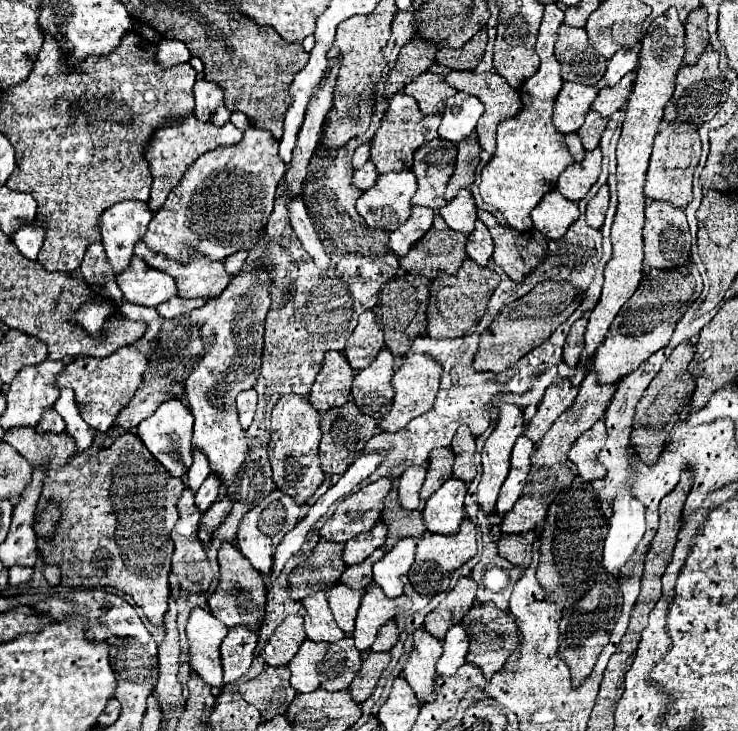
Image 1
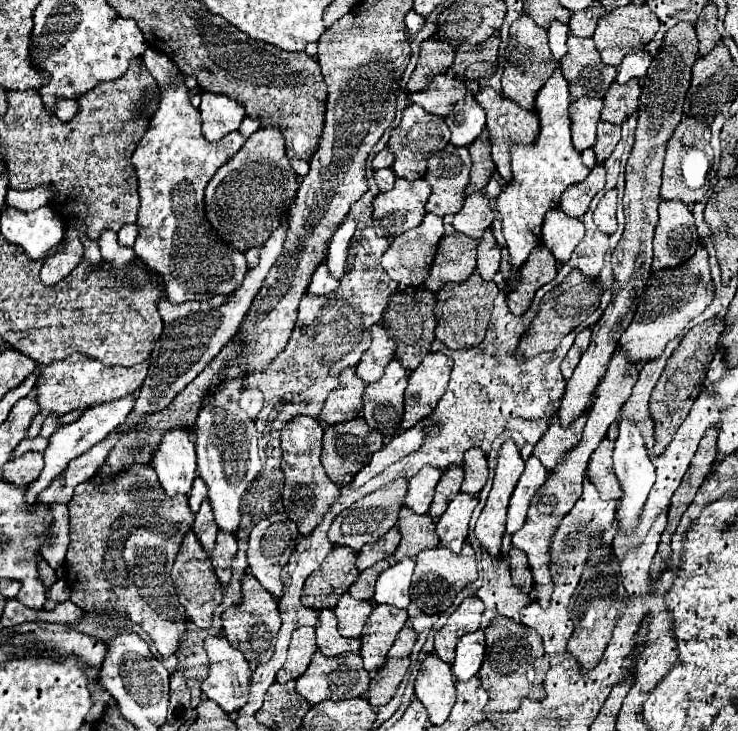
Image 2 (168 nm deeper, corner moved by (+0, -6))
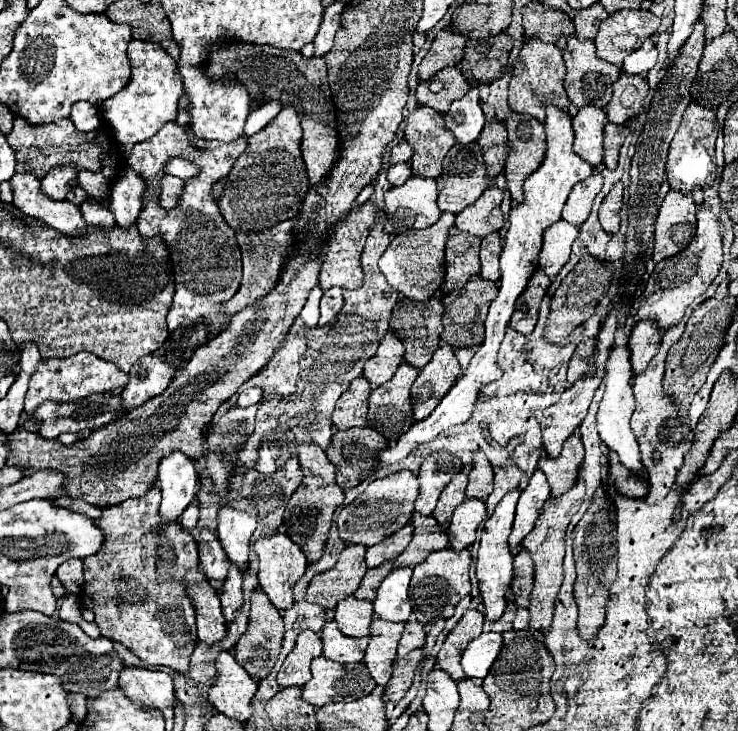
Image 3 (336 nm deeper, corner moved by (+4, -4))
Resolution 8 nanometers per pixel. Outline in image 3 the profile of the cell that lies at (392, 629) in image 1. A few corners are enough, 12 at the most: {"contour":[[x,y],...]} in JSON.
{"contour":[[419,621],[405,623],[397,655],[405,657],[425,645],[427,633]]}

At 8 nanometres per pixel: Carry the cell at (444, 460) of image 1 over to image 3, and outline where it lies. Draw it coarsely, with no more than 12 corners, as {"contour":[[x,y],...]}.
{"contour":[[457,473],[443,489],[433,517],[449,527],[453,511],[465,501],[469,479]]}

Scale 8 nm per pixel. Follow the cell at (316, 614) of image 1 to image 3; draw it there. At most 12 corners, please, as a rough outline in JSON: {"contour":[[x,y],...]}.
{"contour":[[335,621],[323,631],[323,657],[363,661],[369,637],[347,637]]}

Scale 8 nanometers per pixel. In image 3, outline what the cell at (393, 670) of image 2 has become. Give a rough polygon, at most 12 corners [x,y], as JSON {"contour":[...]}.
{"contour":[[423,649],[397,657],[395,671],[385,687],[389,701],[405,697],[415,669],[425,659]]}

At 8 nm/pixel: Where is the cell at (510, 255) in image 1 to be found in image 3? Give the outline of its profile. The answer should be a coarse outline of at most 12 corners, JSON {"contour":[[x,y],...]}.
{"contour":[[545,271],[531,277],[515,303],[509,323],[529,335],[539,319],[539,305],[551,279]]}

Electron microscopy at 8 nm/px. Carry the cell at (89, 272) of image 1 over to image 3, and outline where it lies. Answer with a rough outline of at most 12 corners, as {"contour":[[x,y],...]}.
{"contour":[[31,173],[11,179],[13,205],[65,235],[85,235],[77,205],[45,197]]}

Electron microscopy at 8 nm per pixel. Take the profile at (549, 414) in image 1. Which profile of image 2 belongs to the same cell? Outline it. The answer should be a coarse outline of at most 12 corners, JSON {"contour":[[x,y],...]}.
{"contour":[[553,415],[533,447],[549,471],[579,443],[587,417],[563,425]]}

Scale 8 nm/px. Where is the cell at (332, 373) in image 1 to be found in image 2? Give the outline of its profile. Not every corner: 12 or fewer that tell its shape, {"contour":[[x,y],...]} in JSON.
{"contour":[[355,371],[339,373],[319,421],[335,425],[357,417],[365,383]]}

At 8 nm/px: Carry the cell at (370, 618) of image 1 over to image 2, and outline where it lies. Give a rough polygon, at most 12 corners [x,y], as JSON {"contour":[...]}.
{"contour":[[375,605],[361,635],[367,671],[387,661],[407,609]]}

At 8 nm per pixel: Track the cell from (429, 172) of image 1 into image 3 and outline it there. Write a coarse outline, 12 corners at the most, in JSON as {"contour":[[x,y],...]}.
{"contour":[[455,143],[437,177],[441,211],[473,205],[489,189],[483,151]]}

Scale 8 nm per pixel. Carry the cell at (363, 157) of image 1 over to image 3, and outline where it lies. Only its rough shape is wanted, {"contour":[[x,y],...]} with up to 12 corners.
{"contour":[[399,143],[391,149],[391,163],[411,161],[413,147]]}

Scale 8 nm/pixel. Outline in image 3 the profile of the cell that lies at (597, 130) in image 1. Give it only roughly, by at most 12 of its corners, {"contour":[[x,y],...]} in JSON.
{"contour":[[605,125],[607,169],[617,167],[619,149],[629,129],[625,125]]}

